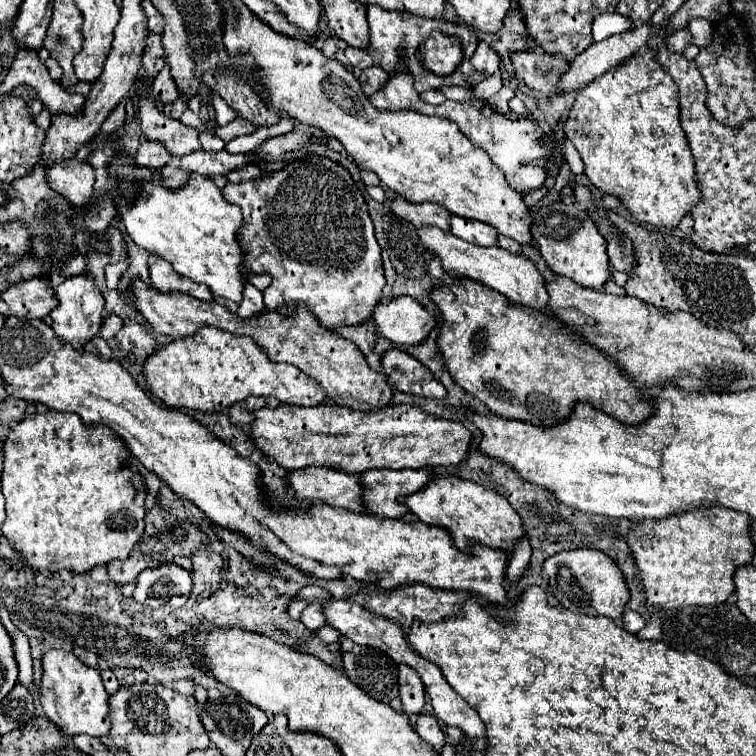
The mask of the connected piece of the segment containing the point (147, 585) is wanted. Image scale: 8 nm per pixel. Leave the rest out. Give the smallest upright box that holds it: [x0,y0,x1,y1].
[134,563,194,607]

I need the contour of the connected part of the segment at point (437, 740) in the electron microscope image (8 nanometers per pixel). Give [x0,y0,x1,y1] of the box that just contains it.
[416,715,446,753]

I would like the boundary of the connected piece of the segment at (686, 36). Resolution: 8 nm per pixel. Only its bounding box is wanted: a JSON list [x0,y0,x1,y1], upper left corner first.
[666,29,692,53]

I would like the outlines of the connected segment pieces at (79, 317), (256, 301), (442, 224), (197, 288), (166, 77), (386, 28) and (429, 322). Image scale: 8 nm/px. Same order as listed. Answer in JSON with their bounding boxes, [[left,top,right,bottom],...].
[[50,273,104,351],[238,283,264,319],[392,197,450,231],[150,259,212,301],[152,65,180,105],[366,5,484,93],[372,297,434,345]]

